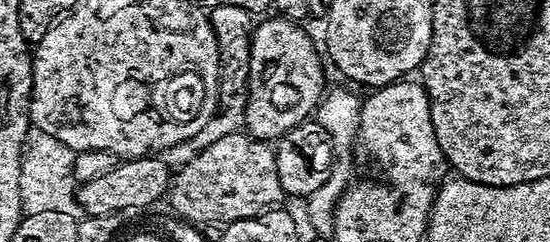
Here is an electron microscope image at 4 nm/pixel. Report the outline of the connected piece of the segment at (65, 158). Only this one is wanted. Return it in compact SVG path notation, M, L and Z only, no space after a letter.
M30 127L27 132L27 147L24 151L21 168L22 208L25 216L44 212L64 213L77 220L86 215L79 203L77 181L74 177L76 151L62 144L47 132Z

